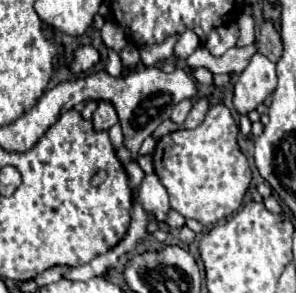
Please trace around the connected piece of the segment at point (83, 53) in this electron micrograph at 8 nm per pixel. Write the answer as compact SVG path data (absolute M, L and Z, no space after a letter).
M80 47L76 53L74 53L74 61L70 65L70 69L74 73L82 73L82 71L88 71L92 69L96 63L98 63L100 55L94 47Z

